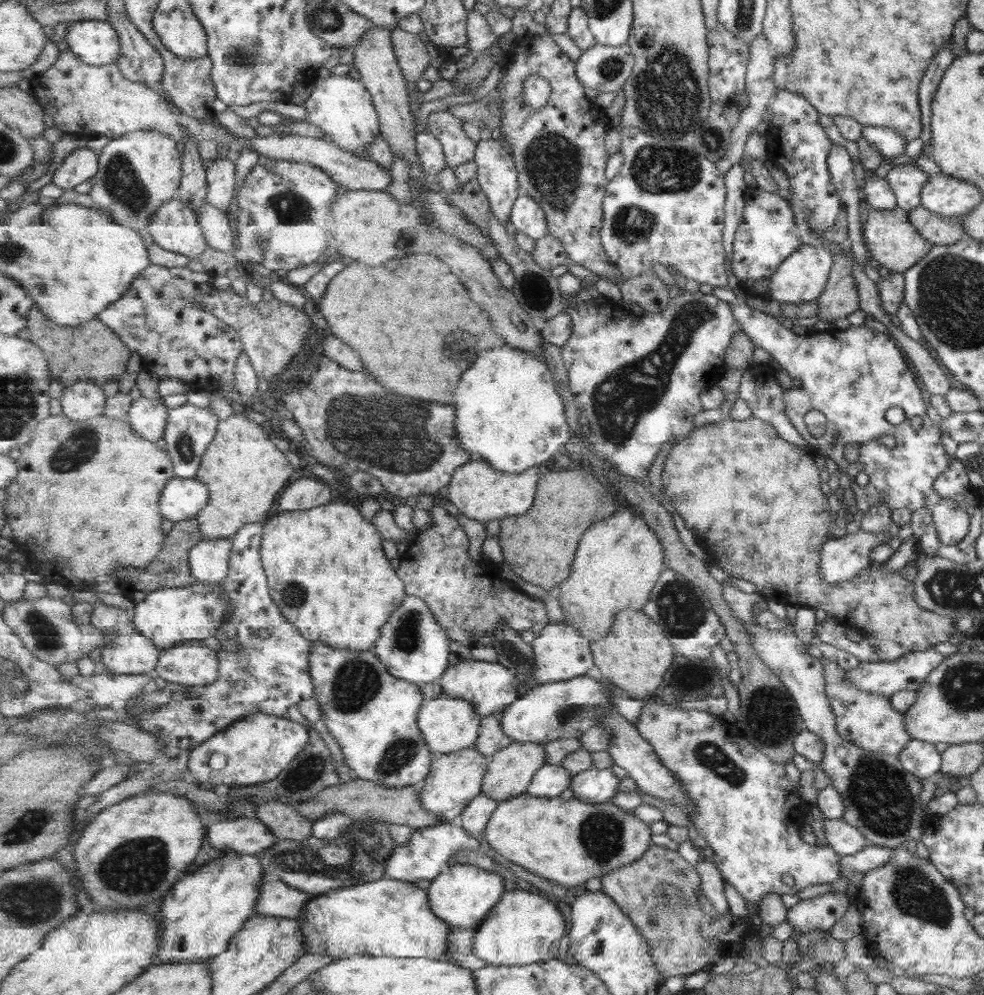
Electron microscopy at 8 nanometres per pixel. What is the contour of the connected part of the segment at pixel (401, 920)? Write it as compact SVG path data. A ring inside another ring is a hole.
M383 878L346 889L335 889L327 894L316 894L309 899L298 916L300 929L306 938L309 954L328 954L335 958L367 956L395 958L433 958L447 960L450 932L455 929L434 913L428 891L421 890L416 883Z

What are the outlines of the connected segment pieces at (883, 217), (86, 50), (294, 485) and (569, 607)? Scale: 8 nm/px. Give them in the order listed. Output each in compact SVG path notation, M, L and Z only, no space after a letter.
M898 206L891 210L870 208L867 219L862 225L861 237L872 263L881 264L890 272L904 273L932 247L931 243L917 234L915 226L908 221L906 211Z
M107 21L72 22L68 24L63 38L68 43L68 49L93 66L118 63L122 56L118 30Z
M301 476L291 482L278 501L278 512L303 510L329 504L333 500L331 486L313 476Z
M631 509L617 511L605 522L595 524L587 534L583 536L583 542L579 544L579 554L575 560L575 570L572 570L571 578L561 586L558 601L564 615L564 622L578 627L583 635L590 641L599 641L610 633L614 626L617 614L626 609L642 610L651 600L655 586L662 577L666 566L666 549L658 534L651 530L642 515L635 515Z

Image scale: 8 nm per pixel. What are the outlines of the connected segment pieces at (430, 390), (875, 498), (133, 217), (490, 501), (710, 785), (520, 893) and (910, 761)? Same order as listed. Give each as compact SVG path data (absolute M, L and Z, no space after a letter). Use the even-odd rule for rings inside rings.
M413 254L409 258L389 260L383 266L367 266L363 261L353 260L333 278L319 301L321 312L328 326L331 326L331 334L357 350L357 354L365 362L365 368L375 376L377 382L381 382L395 394L423 398L430 403L454 404L453 392L461 380L461 374L465 372L465 366L469 370L471 364L479 358L477 346L485 346L487 350L506 345L506 339L497 333L491 322L490 314L477 302L473 302L469 290L459 282L449 266L431 254ZM367 332L387 332L389 346L367 346Z
M732 302L730 310L741 327L740 331L750 338L755 347L762 348L775 360L777 364L789 375L790 378L799 380L801 383L800 392L796 393L787 389L782 394L784 413L789 422L795 427L799 436L808 444L808 451L818 452L825 458L833 460L837 465L837 473L845 472L849 478L849 490L853 492L856 500L856 507L865 513L872 506L882 504L890 511L898 508L917 510L926 508L932 518L936 535L941 544L951 546L957 544L968 531L968 514L964 508L955 504L949 497L939 496L933 490L933 481L945 470L947 470L950 457L943 450L939 439L940 431L925 414L925 403L921 399L921 390L915 383L913 374L905 363L903 352L888 335L868 329L863 325L853 326L840 330L834 327L826 331L811 335L797 335L785 326L783 320L776 320L763 312L749 309L746 304ZM898 406L904 412L901 423L891 425L883 414L887 408ZM809 410L819 410L825 416L825 433L821 437L812 436L804 424L802 417ZM911 418L921 418L920 429L914 430L911 427ZM880 436L891 436L895 440L893 448L887 448L879 443ZM845 444L857 444L857 462L848 463L843 459L843 448ZM857 472L864 472L867 475L868 483L860 487L854 481Z
M139 130L117 139L111 139L100 155L99 172L92 179L90 198L99 204L101 209L111 213L117 223L135 228L135 231L147 230L159 208L179 195L183 177L182 155L175 139L157 131Z
M475 457L454 472L453 480L445 491L461 514L487 523L507 518L507 516L525 514L533 506L535 492L538 489L537 484L539 484L541 477L542 473L539 472L538 467L530 468L521 473L509 474L502 470L495 470L495 467L491 466L490 462L484 458Z
M645 702L645 704L643 704L642 713L635 726L639 730L639 733L643 735L643 738L646 738L650 744L655 747L662 765L666 766L668 770L680 780L682 788L684 788L686 794L690 796L690 801L694 802L694 809L690 814L687 814L690 820L690 840L696 839L698 836L705 840L709 848L713 850L713 856L711 856L710 861L717 864L715 865L715 868L718 868L719 874L722 876L724 882L731 884L739 893L739 896L743 898L744 907L748 912L752 912L754 908L757 908L758 910L758 904L761 902L761 899L770 892L779 895L797 894L797 892L803 890L803 888L807 888L807 886L831 883L837 880L839 877L839 858L841 858L839 857L839 854L835 854L835 851L829 846L817 847L811 843L805 843L799 838L797 830L803 826L803 820L811 809L811 805L801 799L801 788L798 783L789 781L787 777L785 777L783 764L773 762L770 758L767 758L765 754L759 752L756 748L753 748L753 745L745 740L745 737L734 728L733 724L726 722L721 716L712 716L707 712L699 712L699 710L681 710L679 705L669 703L655 704L655 702Z
M507 890L502 900L477 928L474 935L474 953L485 962L490 962L491 966L531 965L556 958L559 942L565 934L567 922L553 898L525 890Z
M909 739L895 757L907 772L918 779L931 777L940 769L941 757L934 744L922 740Z

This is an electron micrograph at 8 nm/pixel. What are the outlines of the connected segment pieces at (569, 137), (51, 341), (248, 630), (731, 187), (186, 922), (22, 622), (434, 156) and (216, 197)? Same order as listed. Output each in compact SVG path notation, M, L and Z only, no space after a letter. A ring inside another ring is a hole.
M547 30L539 36L525 34L519 37L516 45L510 53L505 54L501 62L507 68L506 74L497 84L497 92L503 99L501 130L512 149L522 192L534 198L544 209L549 224L548 233L563 242L565 252L571 260L619 287L625 282L625 278L620 276L618 266L614 266L610 255L603 248L602 234L604 201L610 184L606 176L611 155L606 147L607 134L610 133L609 121L605 110L598 108L593 100L587 98L586 86L579 80L576 63L561 50L561 46L553 40L553 36ZM532 74L544 76L550 82L553 92L551 102L541 112L533 110L523 102L526 80Z
M35 307L30 312L27 331L29 339L39 342L45 352L51 354L51 372L58 382L65 386L73 386L80 381L91 381L103 387L107 382L119 381L119 376L128 372L128 362L132 350L123 339L101 320L90 320L79 326L59 326L51 322L45 313Z
M251 522L243 526L231 538L234 542L234 550L230 556L230 574L222 583L223 588L227 590L227 597L229 597L231 605L235 607L235 612L231 612L229 621L222 626L222 630L229 639L236 639L241 643L241 650L238 652L229 652L229 650L218 652L220 660L219 678L214 683L202 687L198 697L186 698L182 701L171 700L154 708L143 708L143 713L136 711L135 715L137 716L134 718L134 725L162 738L164 740L163 754L169 758L177 758L179 752L183 752L183 750L191 751L215 736L219 731L229 728L235 721L241 721L256 713L278 715L279 717L287 716L287 712L293 704L298 705L315 695L314 679L310 673L312 642L306 640L298 627L282 614L278 604L271 597L269 579L262 563L263 535L264 523ZM261 628L269 631L269 638L259 636Z
M737 162L731 166L726 173L727 176L727 234L722 234L723 238L727 238L727 242L732 242L734 232L740 221L743 208L743 193L746 189L743 181L743 168L741 162Z
M238 854L237 858L226 856L214 860L209 866L202 866L191 874L187 874L179 884L163 896L159 915L162 935L158 952L159 963L201 962L225 952L227 944L233 936L243 928L251 917L257 915L259 889L262 880L266 878L266 870L260 863L260 856L253 854Z
M45 596L39 599L23 599L7 603L3 610L6 623L19 635L28 651L45 662L75 664L81 656L88 655L96 648L106 649L105 635L90 623L79 624L74 618L73 602Z
M429 132L417 134L416 146L419 153L419 164L428 180L432 180L439 172L450 167L443 144L433 134Z
M218 158L207 165L208 195L206 202L229 212L235 196L235 186L239 183L237 164L227 158Z

